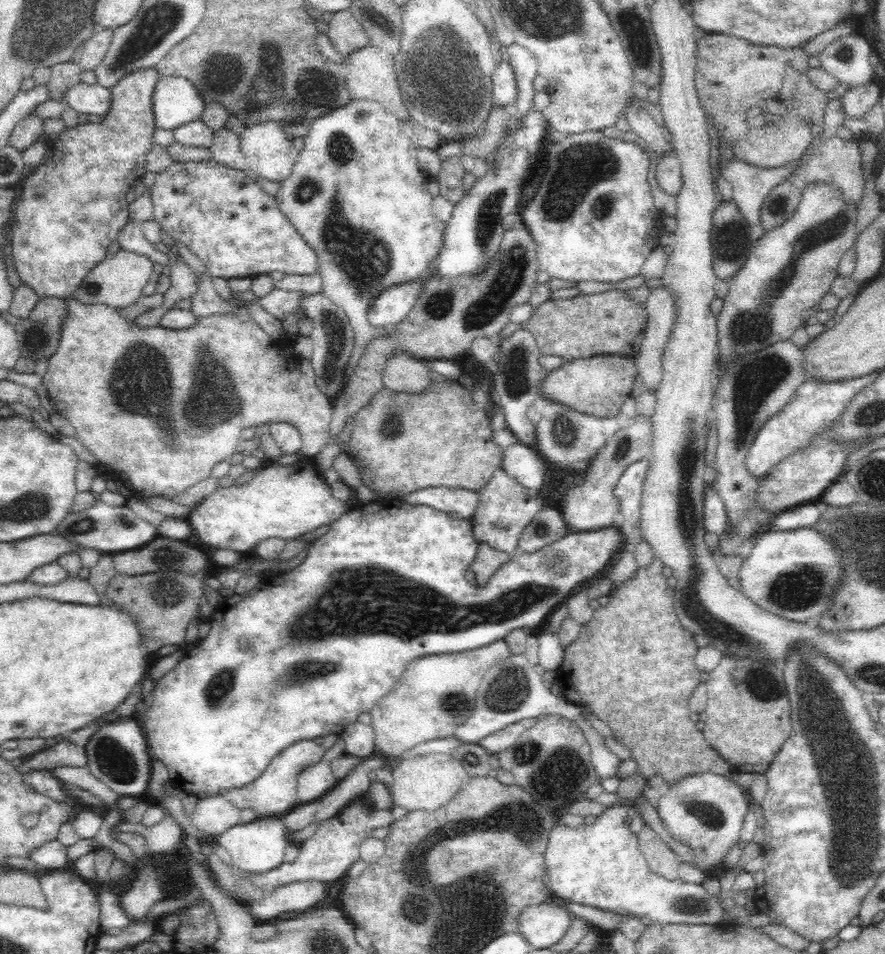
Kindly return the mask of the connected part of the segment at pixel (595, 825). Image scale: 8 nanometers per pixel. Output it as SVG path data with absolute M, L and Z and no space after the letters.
M620 805L602 812L592 824L582 823L578 828L556 824L548 836L544 852L545 872L549 878L549 889L552 895L578 904L608 910L610 912L628 913L632 918L648 917L657 924L690 924L710 925L722 923L725 910L719 897L714 897L704 889L702 883L684 882L678 878L668 880L650 870L647 860L640 852L640 842L636 834L630 831L625 823L630 814L630 806Z

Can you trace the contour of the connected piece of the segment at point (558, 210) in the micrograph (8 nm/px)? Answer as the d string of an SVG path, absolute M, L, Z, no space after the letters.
M586 131L580 134L565 134L555 136L555 140L546 148L546 174L542 176L542 182L524 208L519 210L522 223L530 231L532 239L536 245L536 256L539 262L540 270L546 272L549 277L560 278L570 282L582 282L586 280L595 280L596 282L620 282L626 278L640 275L642 264L650 256L650 252L662 244L663 227L662 220L664 216L660 210L656 209L654 199L648 185L648 166L650 159L641 147L634 142L622 141L622 139L609 138L602 131Z

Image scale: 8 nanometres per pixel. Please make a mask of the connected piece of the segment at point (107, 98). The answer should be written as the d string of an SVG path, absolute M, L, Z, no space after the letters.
M76 84L66 92L64 104L78 113L104 116L112 104L111 90L97 84Z

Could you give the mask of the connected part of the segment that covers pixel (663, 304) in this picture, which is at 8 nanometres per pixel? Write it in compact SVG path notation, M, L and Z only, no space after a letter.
M655 283L645 304L648 324L640 352L634 359L638 378L646 388L656 393L662 382L662 354L676 322L676 305L672 293Z

